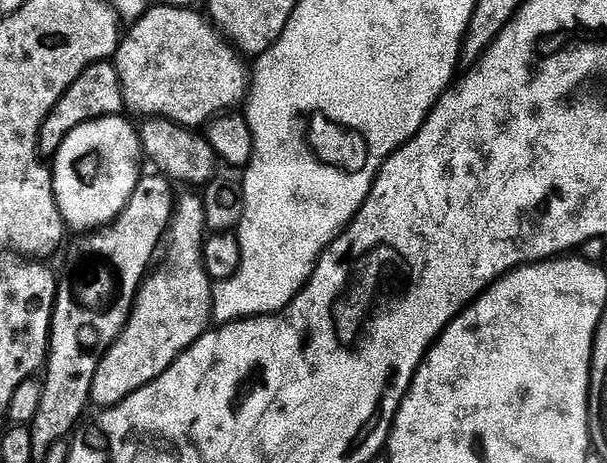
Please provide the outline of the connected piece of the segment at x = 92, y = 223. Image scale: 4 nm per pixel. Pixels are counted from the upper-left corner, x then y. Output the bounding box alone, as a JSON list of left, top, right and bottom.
[53,115,143,233]

